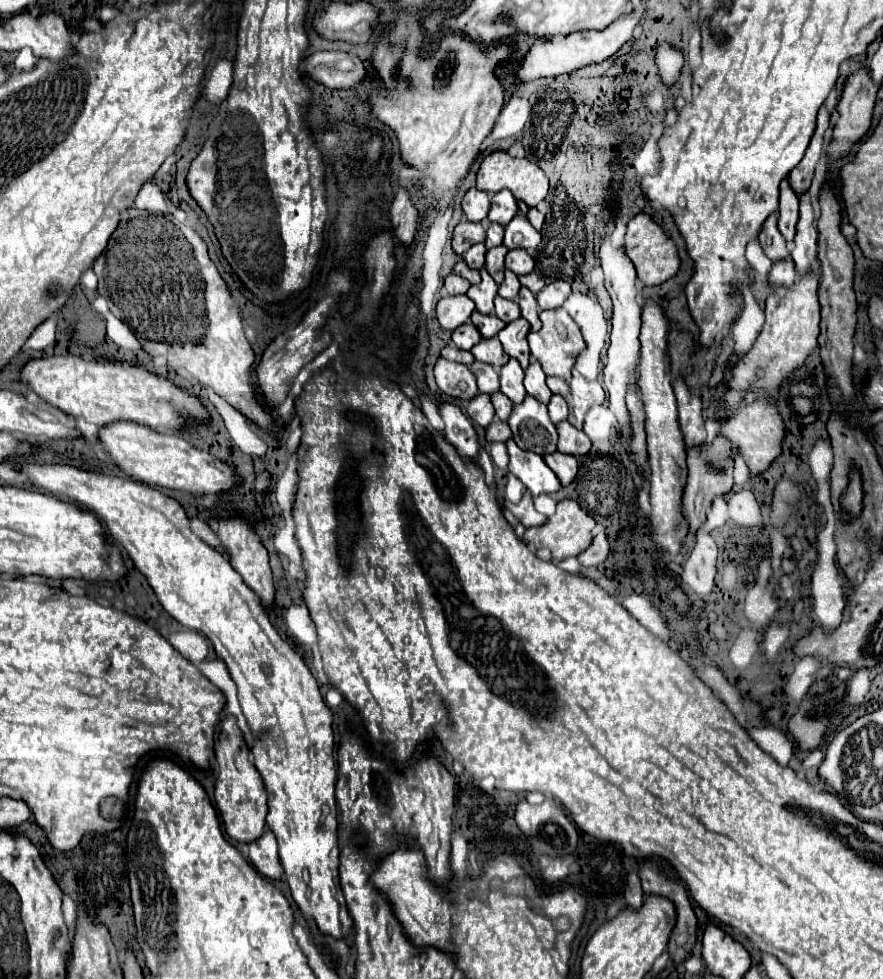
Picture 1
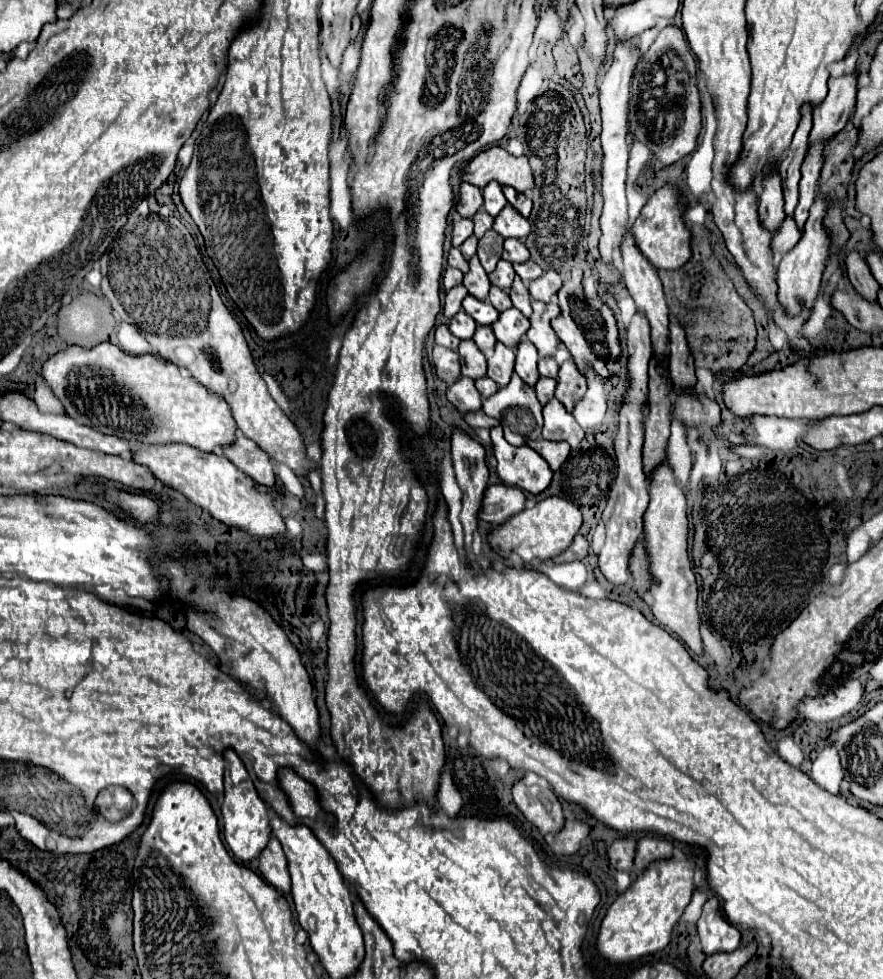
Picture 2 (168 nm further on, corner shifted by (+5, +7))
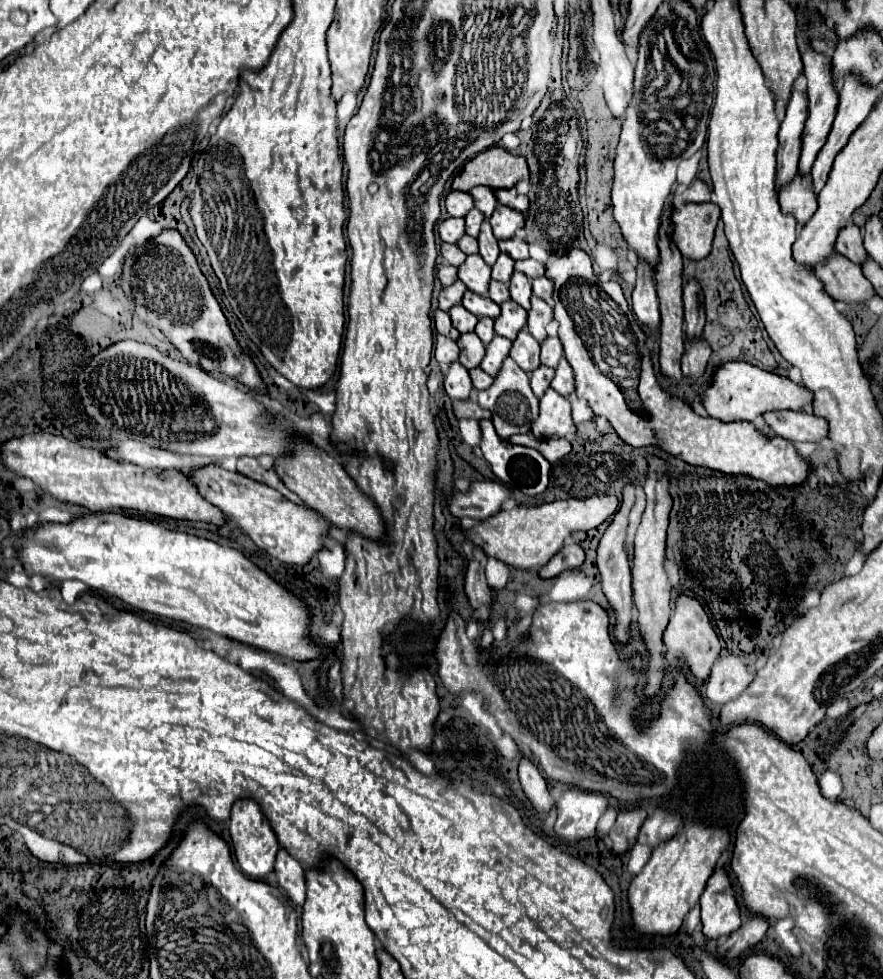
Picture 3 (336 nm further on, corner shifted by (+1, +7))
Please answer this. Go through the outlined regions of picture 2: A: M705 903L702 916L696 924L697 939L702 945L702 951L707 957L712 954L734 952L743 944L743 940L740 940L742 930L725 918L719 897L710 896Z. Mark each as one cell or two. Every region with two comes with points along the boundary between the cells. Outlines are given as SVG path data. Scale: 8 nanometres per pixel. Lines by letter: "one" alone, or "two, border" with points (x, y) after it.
A: one

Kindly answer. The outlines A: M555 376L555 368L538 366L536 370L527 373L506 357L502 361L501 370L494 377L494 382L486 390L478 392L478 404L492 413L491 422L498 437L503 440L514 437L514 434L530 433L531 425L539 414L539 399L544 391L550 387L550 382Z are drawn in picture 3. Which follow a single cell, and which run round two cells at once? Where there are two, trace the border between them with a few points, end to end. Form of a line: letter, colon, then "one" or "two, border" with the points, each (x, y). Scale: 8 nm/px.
A: two, border (529, 373), (531, 389), (538, 399)

